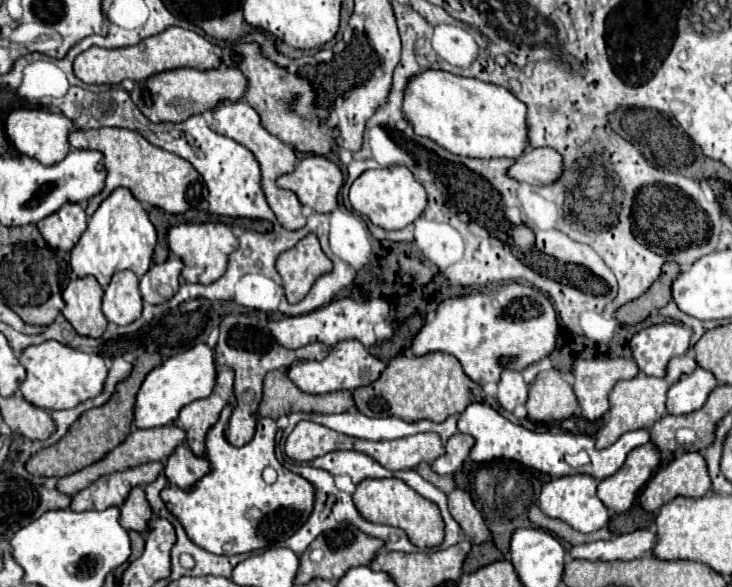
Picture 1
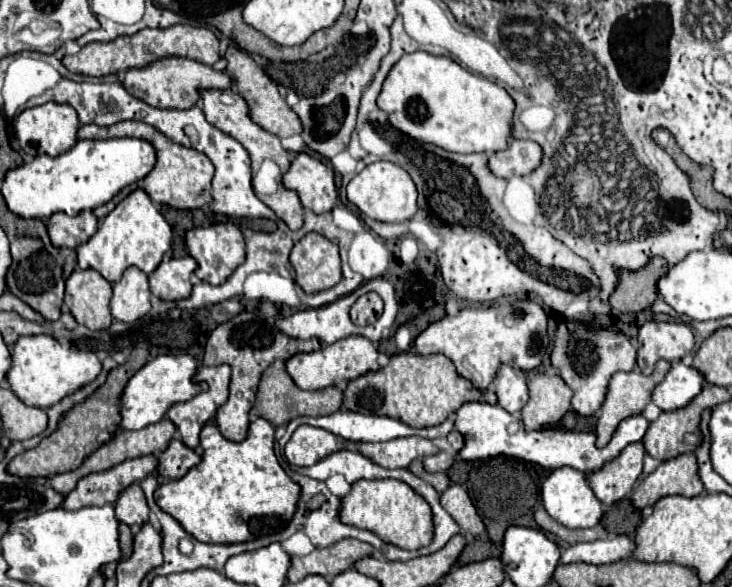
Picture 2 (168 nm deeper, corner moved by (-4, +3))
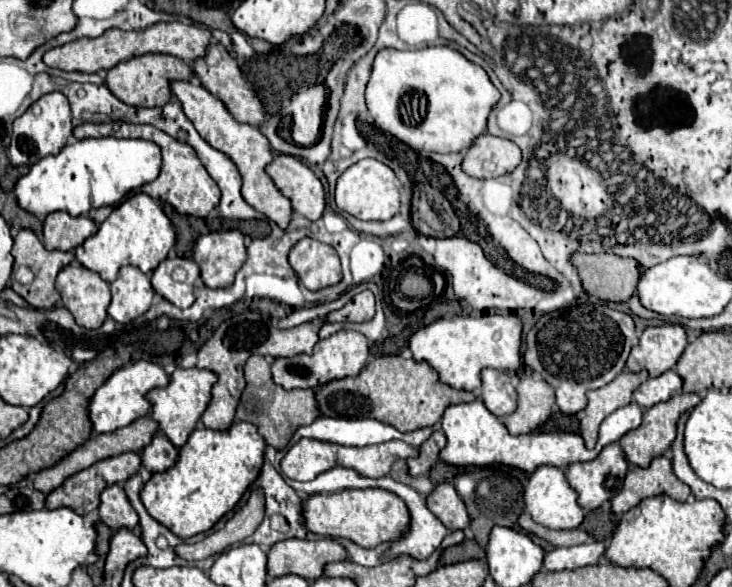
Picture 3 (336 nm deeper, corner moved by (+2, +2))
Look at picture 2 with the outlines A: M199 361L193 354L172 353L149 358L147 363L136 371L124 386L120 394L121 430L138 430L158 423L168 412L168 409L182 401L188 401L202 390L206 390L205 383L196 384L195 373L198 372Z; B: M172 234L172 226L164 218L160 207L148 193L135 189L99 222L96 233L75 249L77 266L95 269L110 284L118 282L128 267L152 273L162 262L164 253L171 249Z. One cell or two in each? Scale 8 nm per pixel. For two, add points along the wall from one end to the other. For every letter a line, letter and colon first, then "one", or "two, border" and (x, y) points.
A: one
B: one

